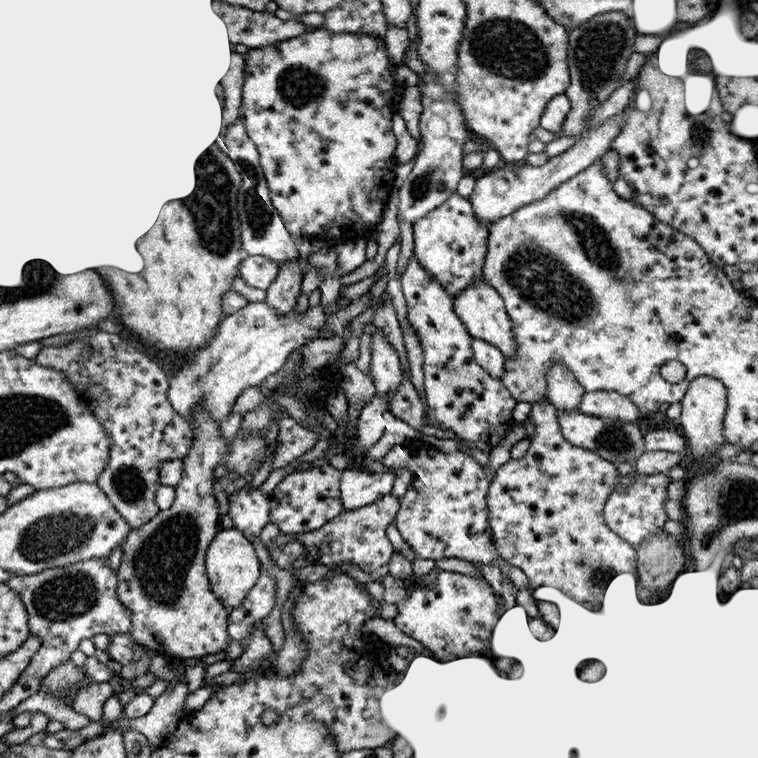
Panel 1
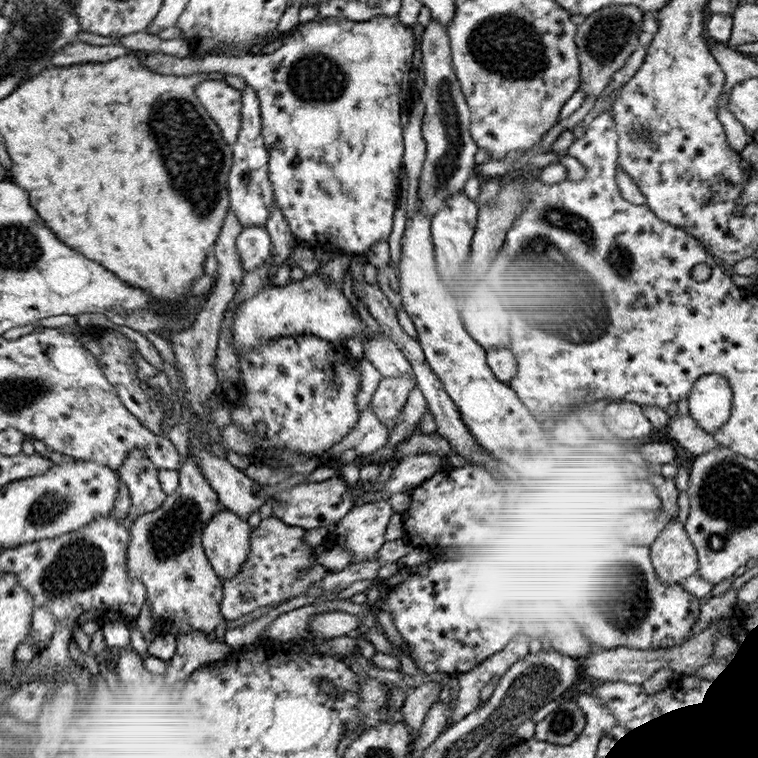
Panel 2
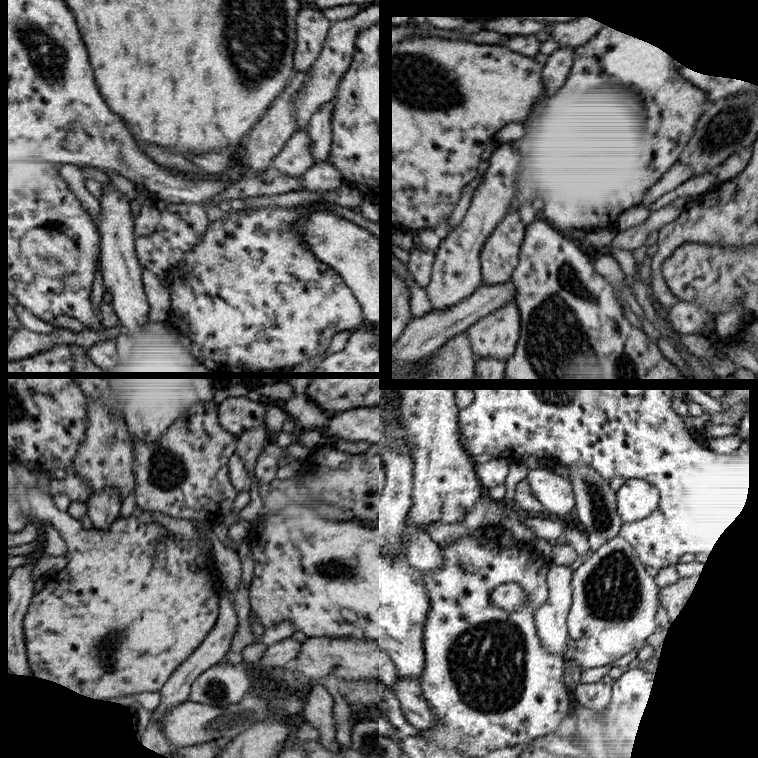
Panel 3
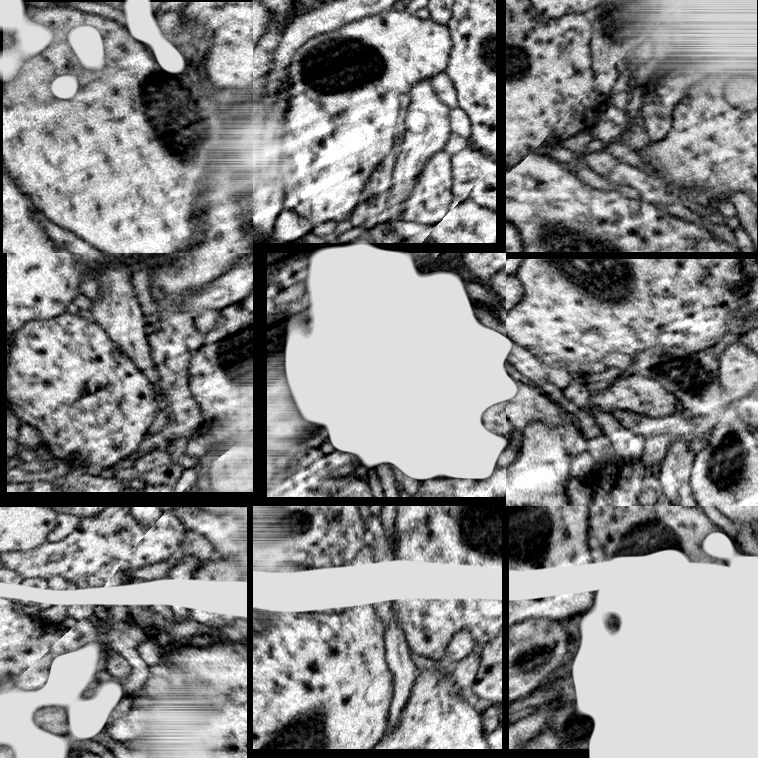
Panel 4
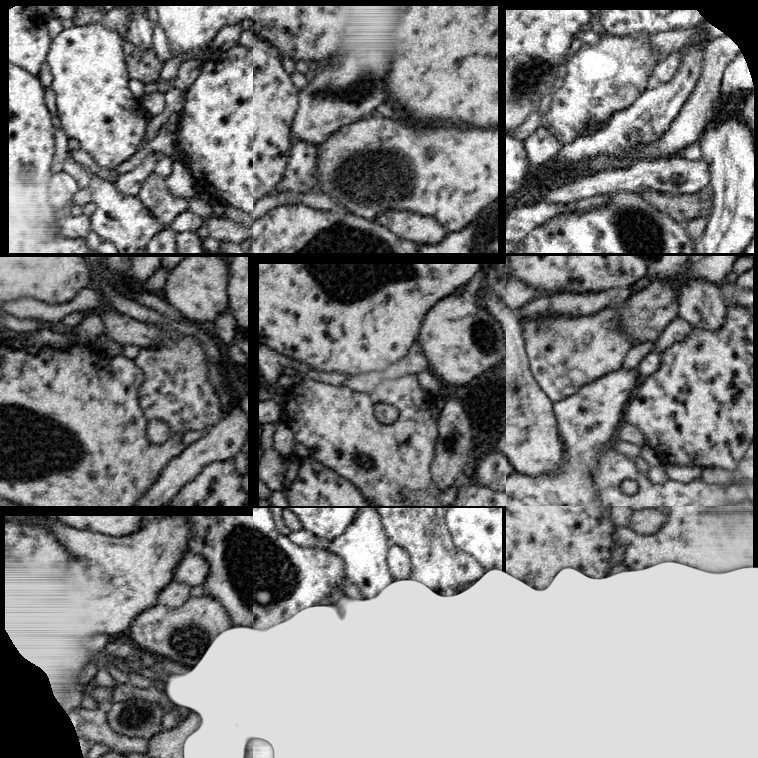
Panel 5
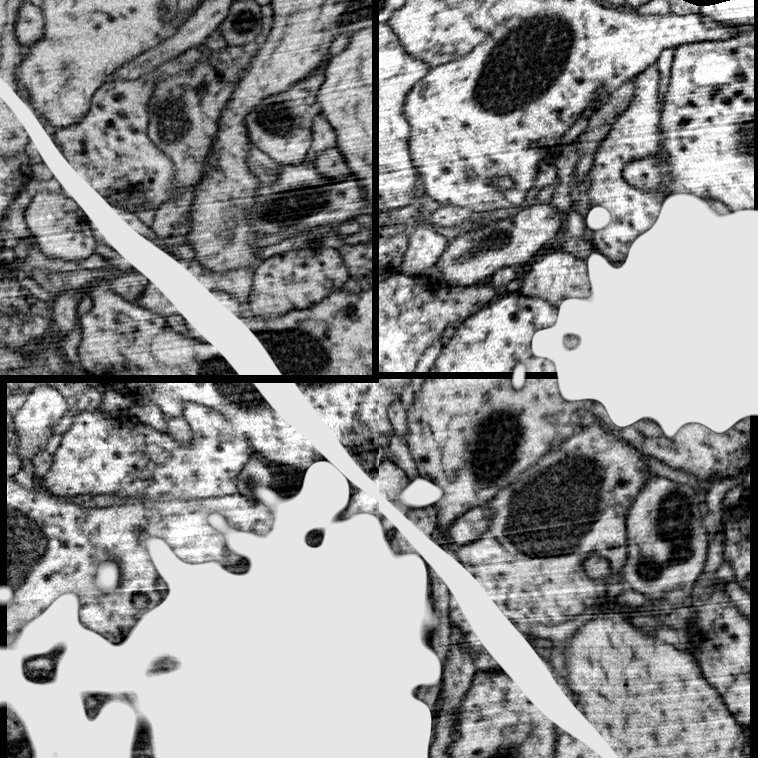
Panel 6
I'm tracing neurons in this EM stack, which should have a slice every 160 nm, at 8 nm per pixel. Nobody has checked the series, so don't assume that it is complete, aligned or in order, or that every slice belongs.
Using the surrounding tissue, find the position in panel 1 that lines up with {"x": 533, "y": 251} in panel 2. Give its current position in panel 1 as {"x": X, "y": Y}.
{"x": 533, "y": 235}

